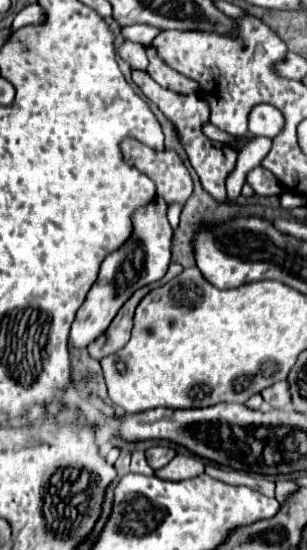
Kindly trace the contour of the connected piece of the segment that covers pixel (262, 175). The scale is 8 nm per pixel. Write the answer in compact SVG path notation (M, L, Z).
M262 165L254 167L248 173L248 183L252 185L256 195L280 195L284 191L282 183L276 179L276 175L268 169L264 169Z

